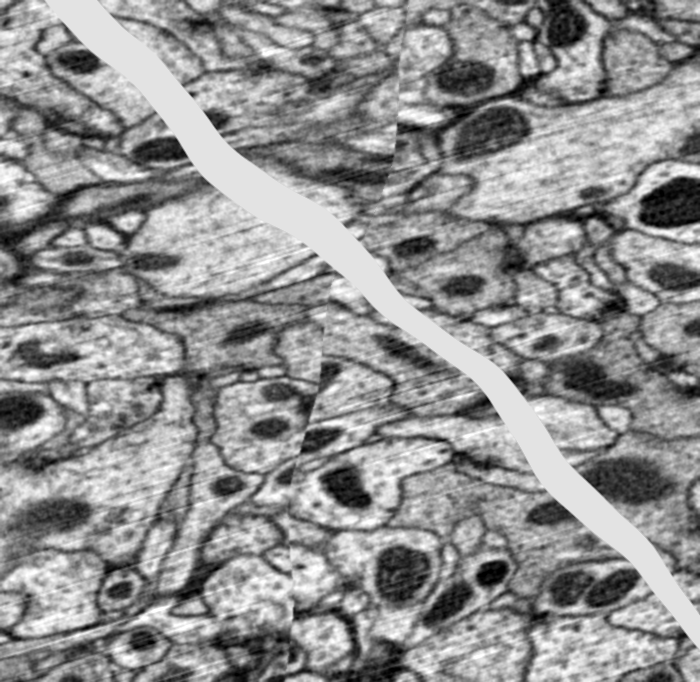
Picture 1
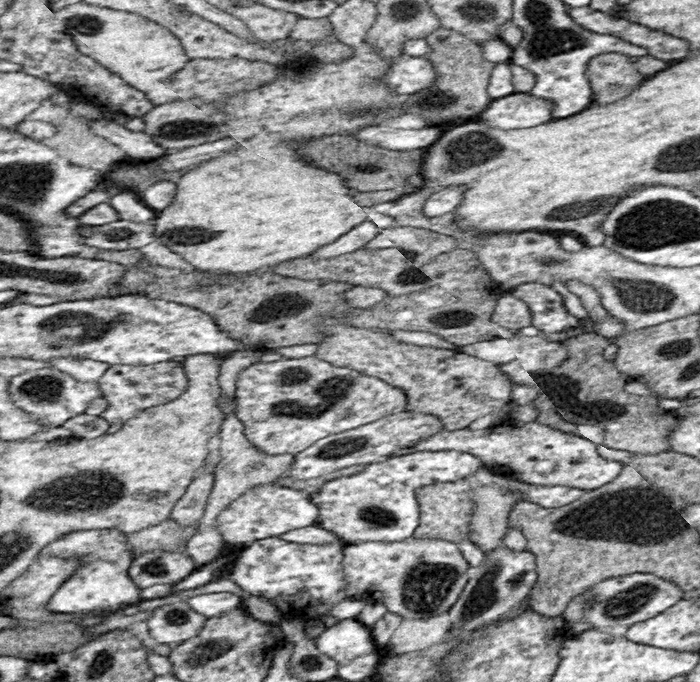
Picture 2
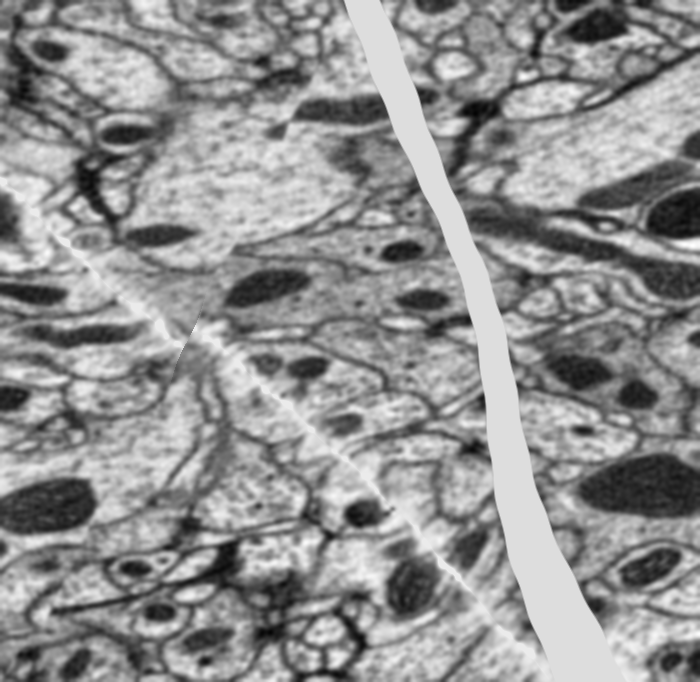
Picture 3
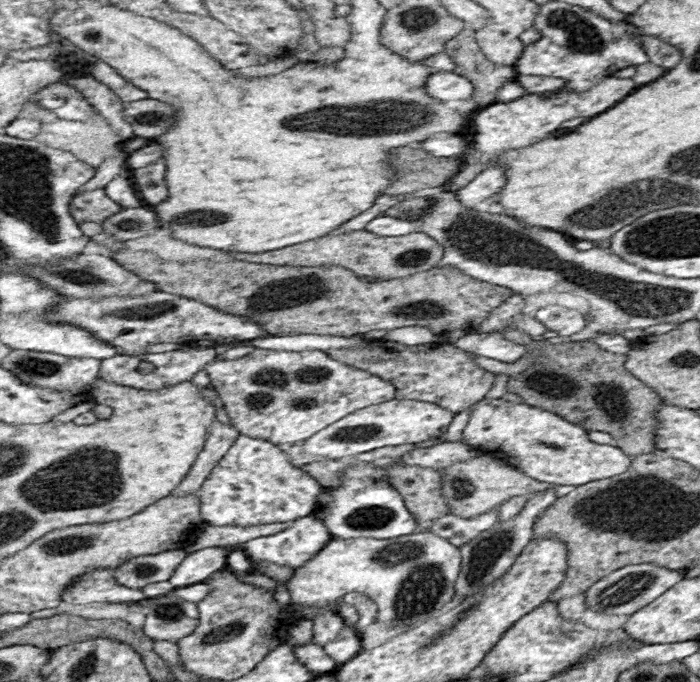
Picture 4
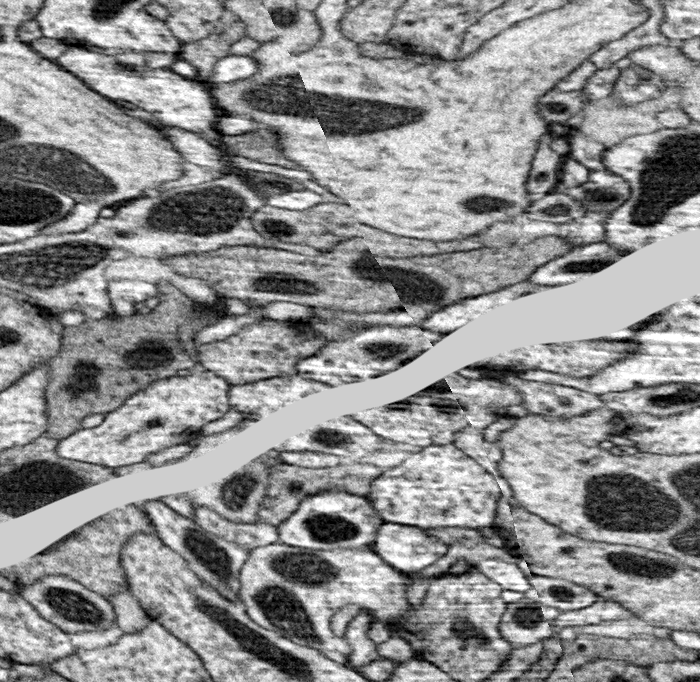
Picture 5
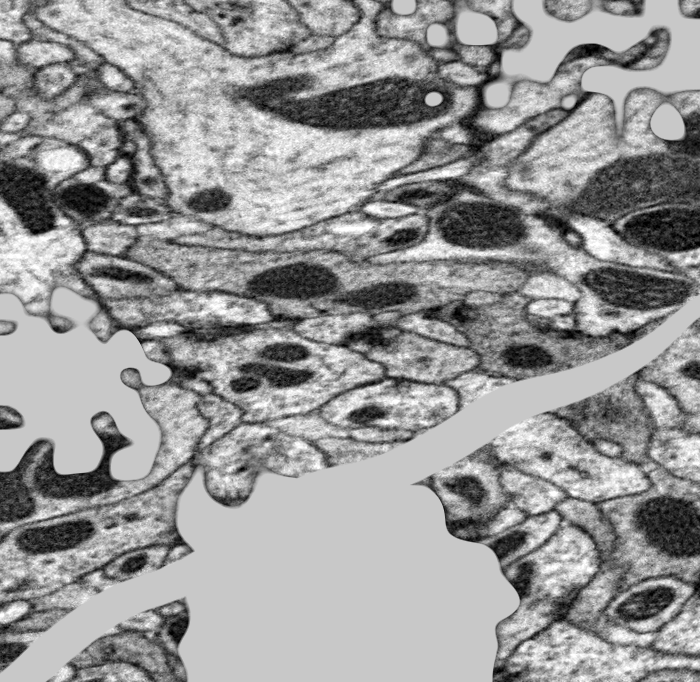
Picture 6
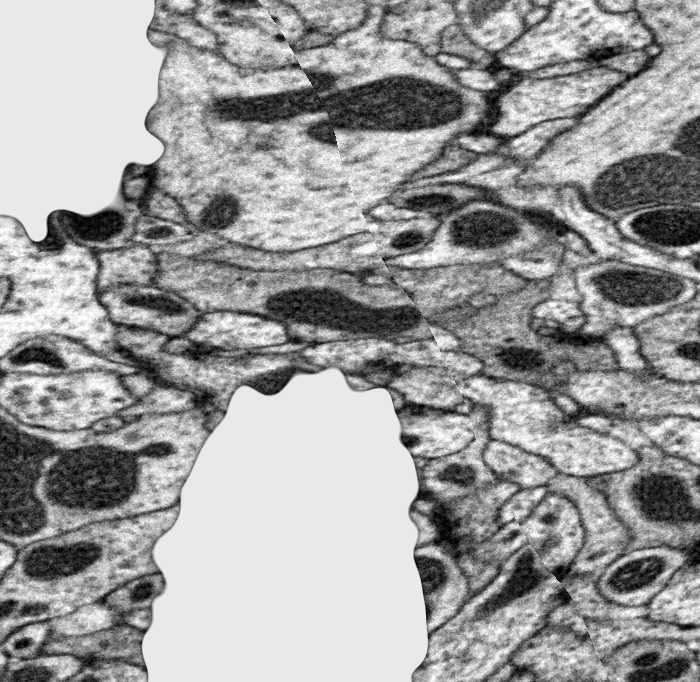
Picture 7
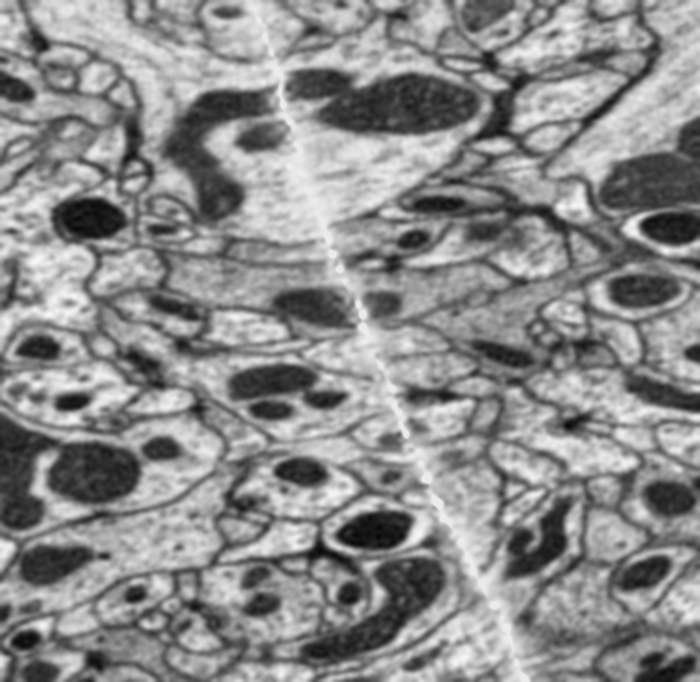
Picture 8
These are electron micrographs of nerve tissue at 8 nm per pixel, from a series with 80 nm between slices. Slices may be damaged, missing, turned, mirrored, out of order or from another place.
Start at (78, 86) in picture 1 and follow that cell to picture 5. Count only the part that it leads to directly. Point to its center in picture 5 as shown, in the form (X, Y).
(448, 173)

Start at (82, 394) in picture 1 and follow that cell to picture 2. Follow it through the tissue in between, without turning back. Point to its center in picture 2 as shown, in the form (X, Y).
(88, 370)

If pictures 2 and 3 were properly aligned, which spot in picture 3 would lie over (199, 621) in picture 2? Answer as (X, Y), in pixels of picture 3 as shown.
(182, 614)

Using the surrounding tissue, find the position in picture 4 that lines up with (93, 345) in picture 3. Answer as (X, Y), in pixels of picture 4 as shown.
(119, 322)

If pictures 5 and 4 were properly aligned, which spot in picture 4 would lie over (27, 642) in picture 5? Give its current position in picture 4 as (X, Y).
(678, 621)

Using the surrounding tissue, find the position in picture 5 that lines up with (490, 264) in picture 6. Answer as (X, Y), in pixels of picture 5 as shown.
(190, 248)

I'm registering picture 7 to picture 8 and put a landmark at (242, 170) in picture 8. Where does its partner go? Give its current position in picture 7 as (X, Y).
(244, 173)

